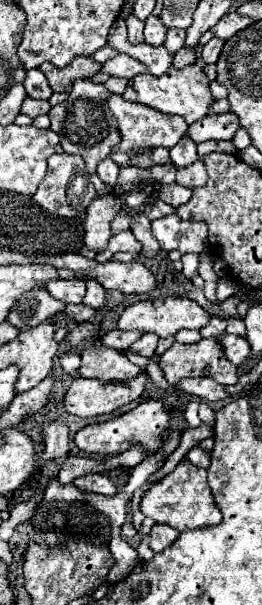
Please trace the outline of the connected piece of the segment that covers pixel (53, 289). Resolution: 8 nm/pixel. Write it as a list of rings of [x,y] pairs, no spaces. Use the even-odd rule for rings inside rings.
[[[58,279],[54,283],[48,283],[46,291],[64,303],[82,303],[86,295],[86,285],[80,279]]]

